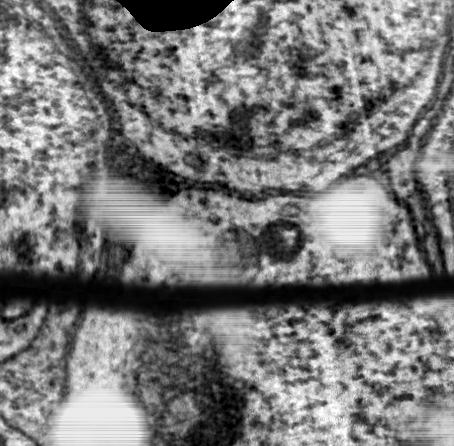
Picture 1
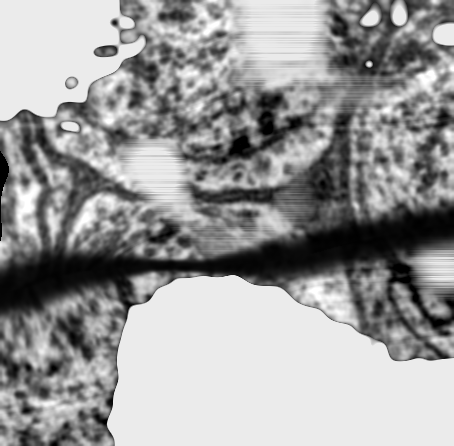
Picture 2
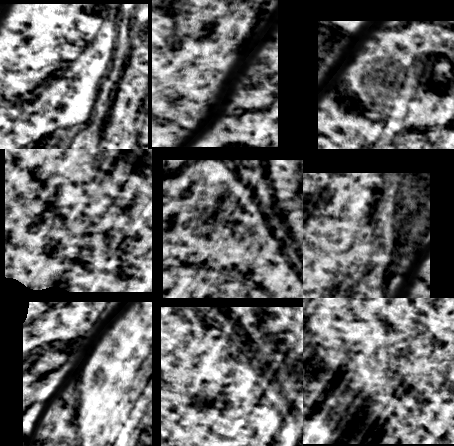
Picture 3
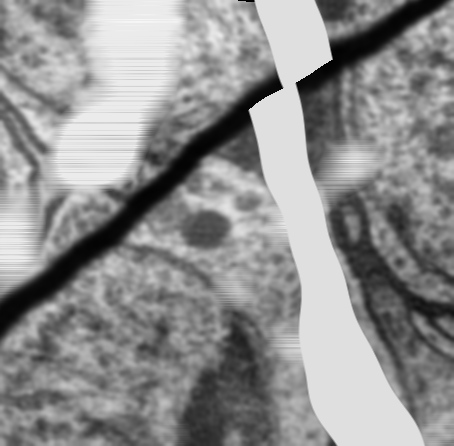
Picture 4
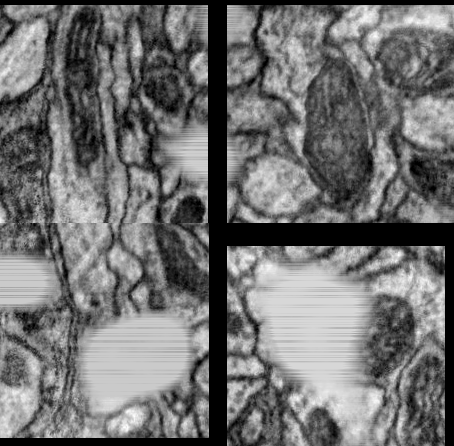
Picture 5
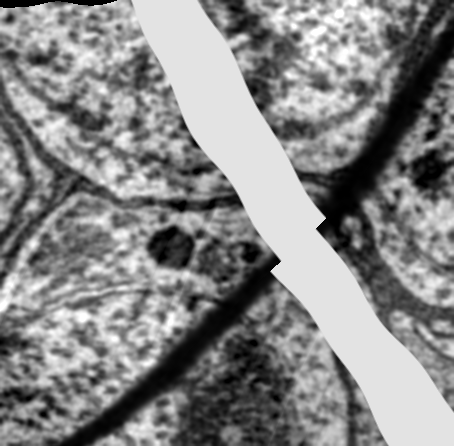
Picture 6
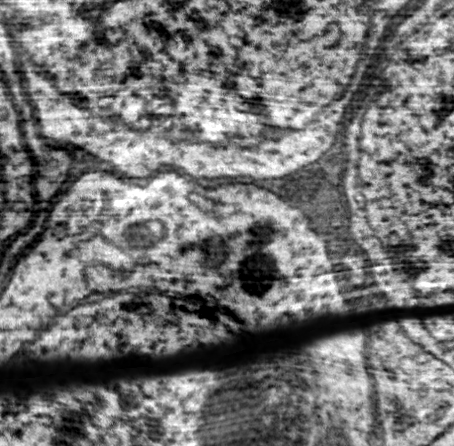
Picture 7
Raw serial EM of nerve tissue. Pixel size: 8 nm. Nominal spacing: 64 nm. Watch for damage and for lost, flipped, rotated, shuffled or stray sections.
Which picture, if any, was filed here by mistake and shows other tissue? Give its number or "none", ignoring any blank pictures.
5

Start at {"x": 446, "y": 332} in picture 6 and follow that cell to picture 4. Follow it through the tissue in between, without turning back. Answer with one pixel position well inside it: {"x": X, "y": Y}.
{"x": 448, "y": 325}

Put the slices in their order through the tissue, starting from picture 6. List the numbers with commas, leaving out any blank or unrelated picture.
6, 1, 3, 4, 2, 7

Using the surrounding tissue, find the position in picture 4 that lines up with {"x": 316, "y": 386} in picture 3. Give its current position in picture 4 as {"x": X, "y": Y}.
{"x": 229, "y": 393}

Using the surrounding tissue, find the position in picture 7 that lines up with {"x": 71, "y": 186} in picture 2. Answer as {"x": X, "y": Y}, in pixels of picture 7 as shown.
{"x": 66, "y": 167}

